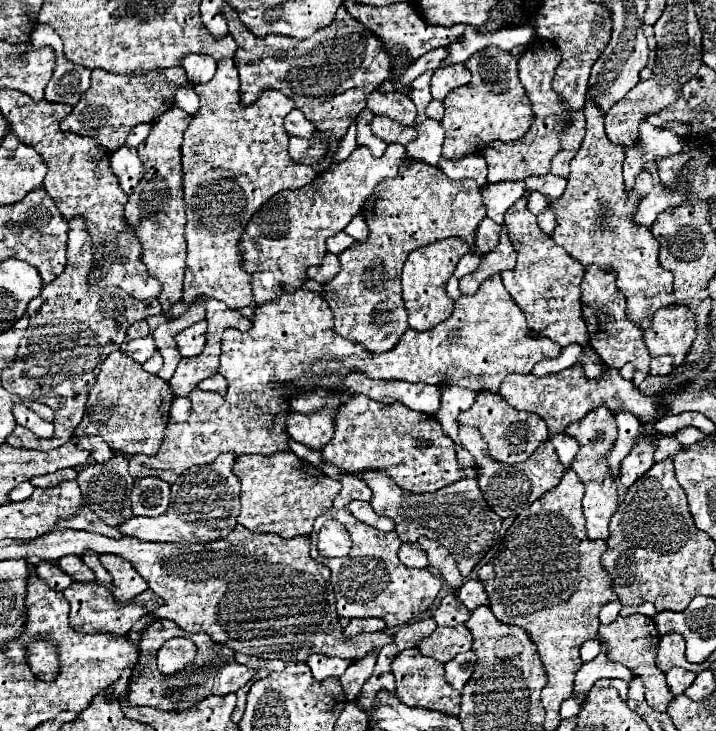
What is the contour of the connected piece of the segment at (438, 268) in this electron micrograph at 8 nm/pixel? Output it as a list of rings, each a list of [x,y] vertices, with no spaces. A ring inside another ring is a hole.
[[[442,240],[412,252],[402,272],[402,298],[408,312],[408,324],[414,330],[432,330],[436,324],[446,320],[454,312],[454,300],[446,294],[446,282],[458,260],[468,252],[468,244],[462,240]]]

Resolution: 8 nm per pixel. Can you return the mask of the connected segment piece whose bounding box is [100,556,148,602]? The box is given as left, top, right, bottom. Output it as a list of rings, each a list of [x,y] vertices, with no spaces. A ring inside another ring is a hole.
[[[100,556],[100,564],[112,576],[112,596],[122,602],[134,600],[138,594],[148,590],[146,580],[120,556]]]

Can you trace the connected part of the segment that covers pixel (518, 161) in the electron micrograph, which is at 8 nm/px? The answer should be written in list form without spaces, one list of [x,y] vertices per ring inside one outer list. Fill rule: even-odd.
[[[534,38],[528,46],[524,46],[524,56],[518,60],[518,76],[526,90],[526,96],[532,104],[534,120],[530,124],[530,130],[514,140],[514,142],[492,142],[488,148],[484,148],[484,158],[488,162],[488,182],[502,182],[502,180],[524,180],[528,176],[546,176],[550,172],[552,158],[562,150],[560,136],[568,122],[572,122],[572,114],[562,102],[562,98],[552,92],[552,78],[556,72],[556,66],[560,64],[562,54],[556,48],[556,44]]]

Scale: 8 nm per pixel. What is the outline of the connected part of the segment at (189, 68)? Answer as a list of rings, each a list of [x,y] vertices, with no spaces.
[[[188,54],[182,58],[182,68],[186,70],[190,84],[206,84],[212,80],[216,70],[216,60],[202,54]]]

